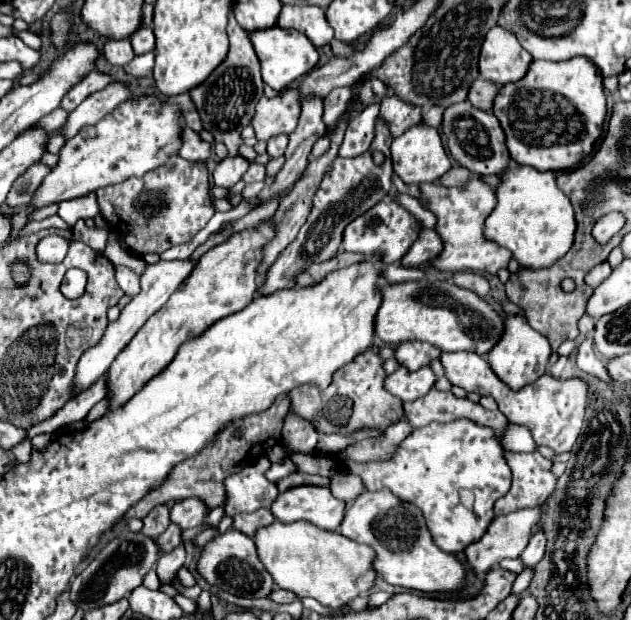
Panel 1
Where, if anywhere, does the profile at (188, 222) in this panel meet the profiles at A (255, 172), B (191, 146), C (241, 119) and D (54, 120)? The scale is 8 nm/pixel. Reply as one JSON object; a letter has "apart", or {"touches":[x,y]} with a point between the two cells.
{"A":"apart","B":{"touches":[190,161]},"C":"apart","D":"apart"}

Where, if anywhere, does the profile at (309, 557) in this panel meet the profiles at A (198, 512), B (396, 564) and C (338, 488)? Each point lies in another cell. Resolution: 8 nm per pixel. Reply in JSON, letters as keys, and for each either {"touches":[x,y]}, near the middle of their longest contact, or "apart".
{"A":"apart","B":{"touches":[362,543]},"C":"apart"}

